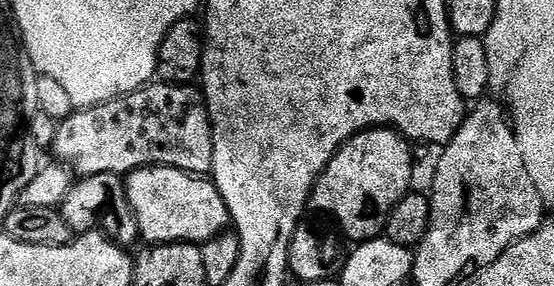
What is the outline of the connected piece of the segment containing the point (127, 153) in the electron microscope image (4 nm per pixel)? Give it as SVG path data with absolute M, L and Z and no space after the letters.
M153 81L147 87L139 87L134 93L94 105L73 110L70 117L59 120L54 133L51 154L61 164L67 165L77 176L110 173L127 177L140 167L173 167L185 171L187 175L208 177L212 174L214 161L214 141L212 122L208 112L208 100L196 85L177 85Z

